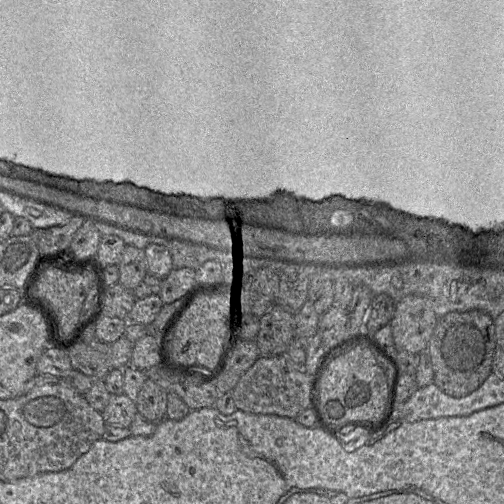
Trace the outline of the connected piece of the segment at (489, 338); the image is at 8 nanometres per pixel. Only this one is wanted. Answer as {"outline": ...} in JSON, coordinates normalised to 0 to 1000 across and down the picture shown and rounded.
{"outline":[[[954,615],[895,619],[873,627],[871,657],[859,685],[865,758],[889,784],[917,790],[948,774],[978,740],[978,720],[988,694],[982,631]]]}

